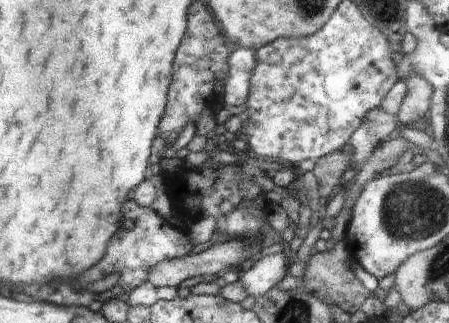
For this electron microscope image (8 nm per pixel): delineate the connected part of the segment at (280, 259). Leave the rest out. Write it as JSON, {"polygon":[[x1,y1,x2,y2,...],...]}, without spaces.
{"polygon":[[288,252,267,254,262,259,248,264,239,271,239,282,248,296,265,294,288,275,289,265,292,260]]}

